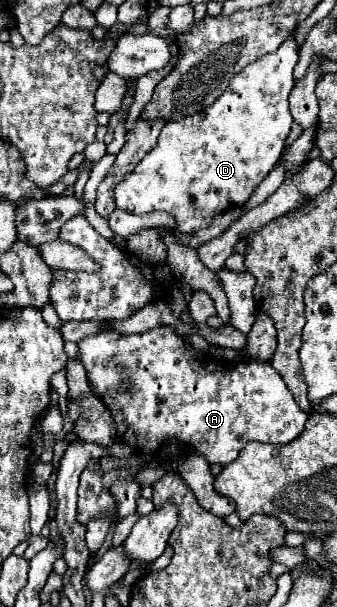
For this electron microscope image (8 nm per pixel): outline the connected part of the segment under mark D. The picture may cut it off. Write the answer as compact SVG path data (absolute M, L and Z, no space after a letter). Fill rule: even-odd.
M297 28L291 36L287 36L279 50L257 58L239 74L235 74L227 90L211 106L187 118L167 122L159 134L157 146L135 166L135 170L123 182L113 188L115 206L131 214L167 212L175 218L175 232L181 232L185 236L193 236L197 230L207 228L213 218L223 214L225 210L233 206L243 206L253 194L253 190L261 184L261 180L279 162L285 140L291 132L293 118L289 114L287 96L295 86L293 66L299 56L299 44L295 34Z

